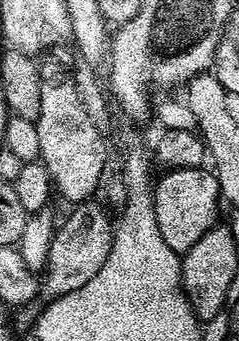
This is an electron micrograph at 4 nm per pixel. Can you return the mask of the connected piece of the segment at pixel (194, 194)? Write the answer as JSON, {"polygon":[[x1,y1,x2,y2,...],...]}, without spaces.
{"polygon":[[204,167,170,168,160,174,162,175,161,181,159,178,153,185,155,222,159,222,159,234,163,234,163,242,167,242,167,246,171,246,171,250,184,254,187,250,191,250,191,246,195,246,195,242,199,242,199,238,203,238,203,234,207,234,209,228,218,223,217,204,219,205,221,200,221,187,212,171,206,170]]}

